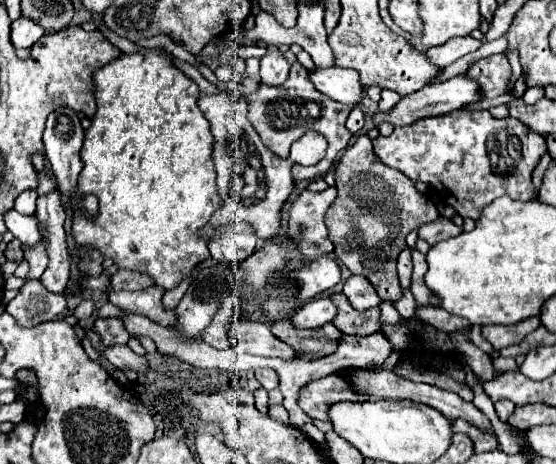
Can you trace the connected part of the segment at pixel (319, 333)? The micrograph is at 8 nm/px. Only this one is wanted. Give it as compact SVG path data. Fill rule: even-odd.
M282 320L270 326L272 334L292 348L296 348L300 358L320 358L336 350L340 340L340 330L334 324L324 324L316 330L298 330L292 326L290 320Z

